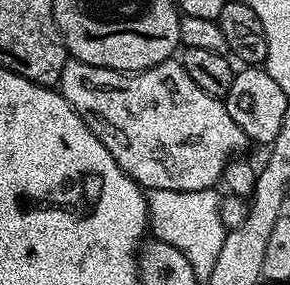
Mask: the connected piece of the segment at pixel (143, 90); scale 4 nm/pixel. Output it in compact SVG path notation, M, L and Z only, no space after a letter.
M68 58L65 69L61 69L61 77L57 87L61 94L69 101L72 109L85 121L87 128L101 141L101 145L105 145L105 149L109 149L109 153L113 153L113 161L117 161L117 165L121 165L123 172L148 192L160 191L161 189L196 191L206 187L214 188L222 180L223 171L233 157L243 153L241 151L249 147L247 135L241 133L241 125L237 125L237 121L233 121L233 117L229 117L226 102L220 96L205 93L205 89L201 89L197 85L197 81L193 81L193 77L189 77L189 73L185 73L182 62L176 61L174 58L165 60L161 65L153 65L149 69L134 73L110 71L104 67L94 67L88 63L83 63L80 59Z

